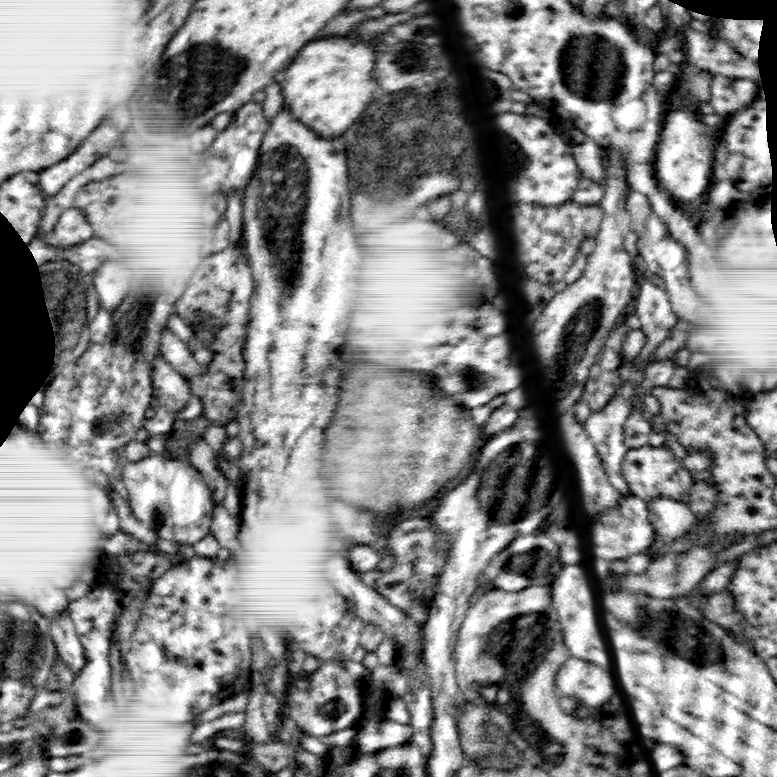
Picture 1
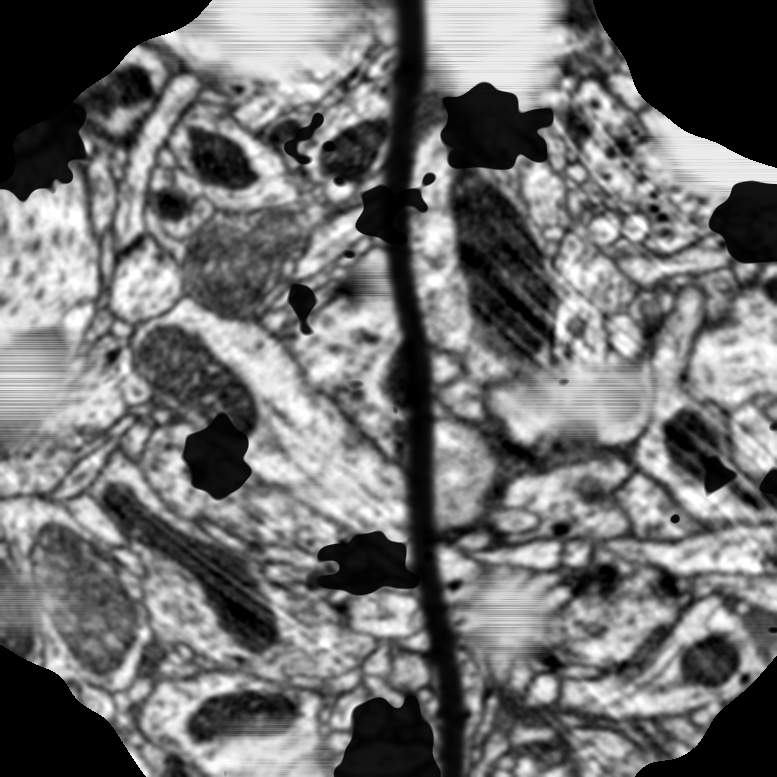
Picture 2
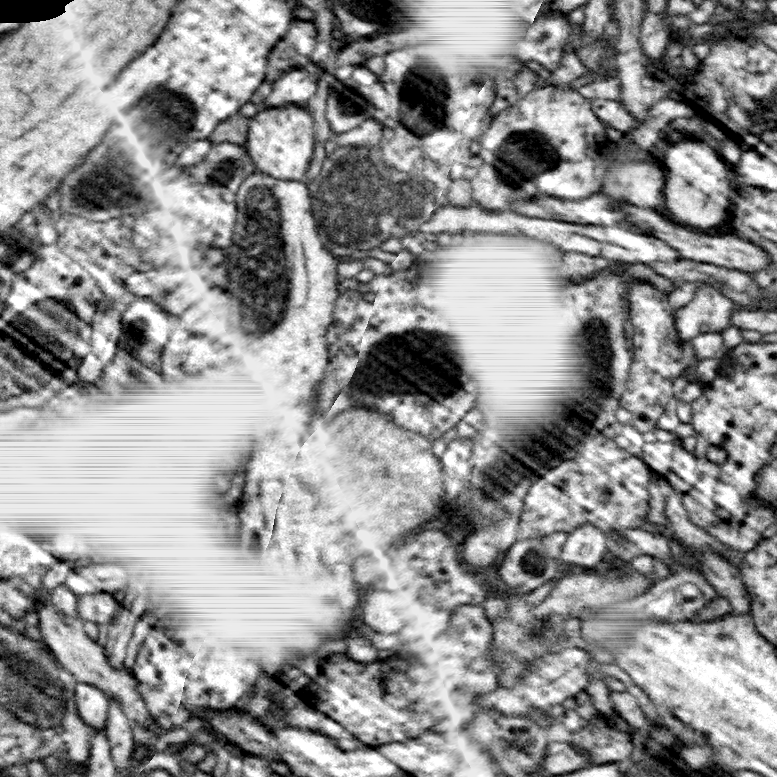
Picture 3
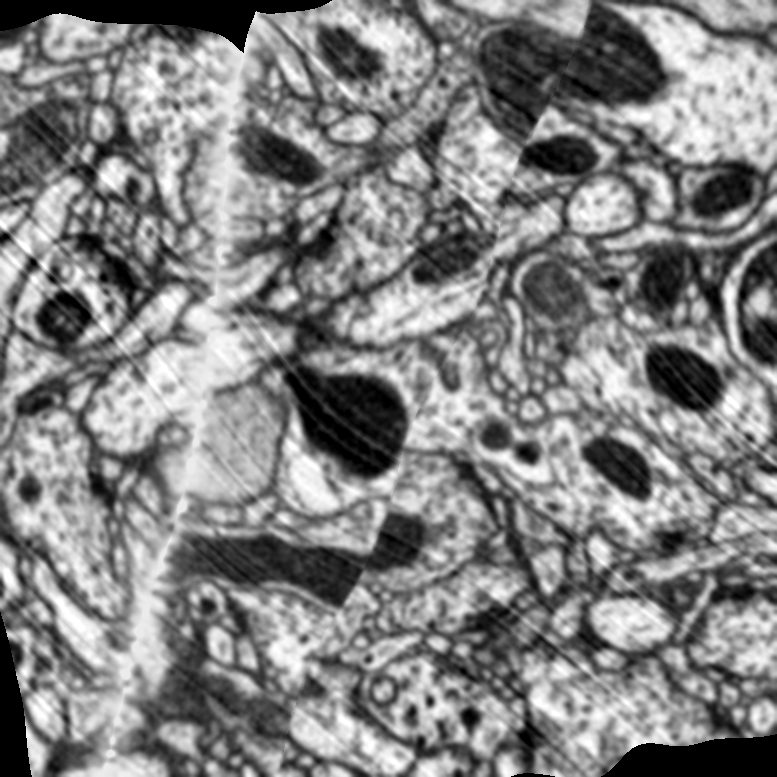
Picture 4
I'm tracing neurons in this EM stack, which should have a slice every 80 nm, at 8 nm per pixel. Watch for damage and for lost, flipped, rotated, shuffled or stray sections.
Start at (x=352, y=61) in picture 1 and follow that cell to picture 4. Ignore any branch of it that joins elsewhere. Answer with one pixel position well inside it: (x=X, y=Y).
(x=601, y=206)

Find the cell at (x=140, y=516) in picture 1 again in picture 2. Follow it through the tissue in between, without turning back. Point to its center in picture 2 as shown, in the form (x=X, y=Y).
(x=385, y=614)

